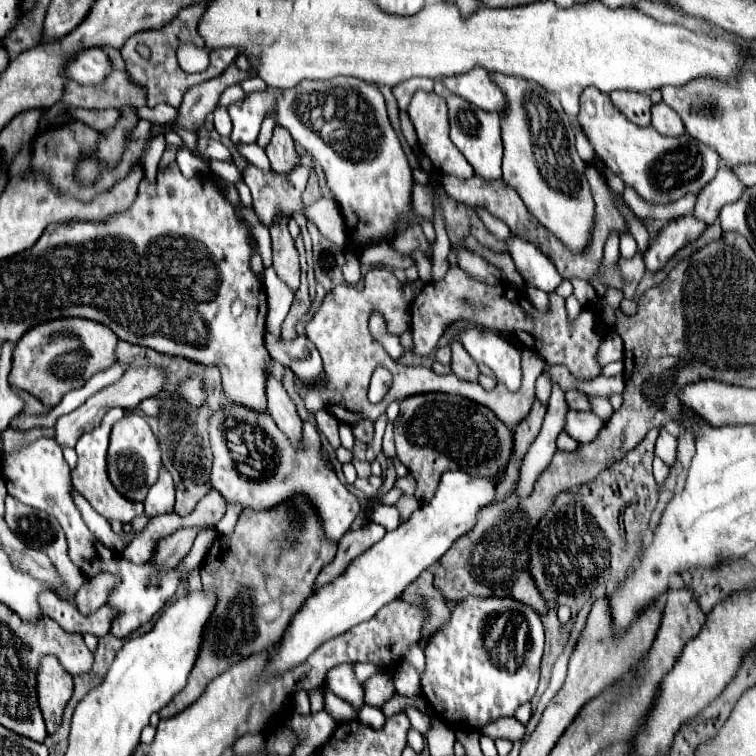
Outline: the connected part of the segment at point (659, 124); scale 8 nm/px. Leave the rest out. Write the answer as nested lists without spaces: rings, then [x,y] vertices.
[[[664,101],[652,105],[652,125],[662,135],[680,135],[680,133],[684,133],[684,123],[678,119],[678,115]]]

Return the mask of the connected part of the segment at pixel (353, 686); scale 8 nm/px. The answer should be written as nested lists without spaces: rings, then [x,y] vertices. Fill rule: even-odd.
[[[352,663],[332,667],[332,671],[328,671],[326,675],[326,687],[330,687],[330,691],[336,693],[338,697],[354,705],[362,705],[362,687],[352,675]]]

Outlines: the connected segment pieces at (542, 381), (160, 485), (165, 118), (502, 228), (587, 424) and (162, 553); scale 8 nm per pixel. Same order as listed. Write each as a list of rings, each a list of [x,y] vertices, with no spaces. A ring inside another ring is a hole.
[[[541,374],[536,381],[536,398],[540,399],[544,405],[548,405],[548,397],[550,397],[550,381],[546,379],[546,375]]]
[[[162,469],[156,485],[150,487],[148,497],[144,499],[144,507],[146,507],[146,513],[152,517],[172,513],[172,509],[174,509],[174,483],[172,483],[172,477],[166,469]]]
[[[156,105],[156,107],[142,107],[138,111],[140,119],[148,119],[156,125],[170,125],[176,119],[176,109],[170,105]]]
[[[476,209],[478,211],[478,215],[480,215],[480,219],[484,221],[484,225],[490,229],[490,233],[494,233],[498,239],[502,239],[502,241],[506,241],[508,237],[512,237],[512,233],[510,233],[510,229],[500,221],[500,219],[496,219],[496,217],[492,217],[488,211],[484,211],[484,209]]]
[[[568,411],[566,429],[568,429],[568,433],[570,433],[578,443],[592,441],[592,439],[600,433],[602,427],[604,427],[604,421],[596,417],[591,411]]]
[[[180,527],[180,531],[174,531],[168,535],[168,539],[162,539],[156,551],[156,563],[162,567],[176,567],[180,559],[190,551],[194,539],[198,533],[208,531],[214,527]]]

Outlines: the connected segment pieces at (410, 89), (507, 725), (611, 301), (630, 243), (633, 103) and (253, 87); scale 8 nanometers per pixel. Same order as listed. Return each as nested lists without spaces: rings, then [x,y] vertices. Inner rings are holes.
[[[412,77],[400,85],[394,87],[394,95],[398,99],[398,105],[400,105],[400,111],[406,109],[406,105],[410,103],[410,97],[414,91],[434,91],[434,79],[424,79],[424,77]]]
[[[502,717],[502,719],[496,719],[494,723],[488,723],[486,727],[482,727],[480,733],[488,735],[492,739],[504,737],[504,739],[510,739],[510,741],[518,741],[518,739],[524,737],[526,725],[520,723],[516,717]]]
[[[606,287],[604,301],[606,301],[606,303],[612,307],[612,309],[618,309],[622,299],[624,299],[624,293],[622,293],[622,291],[618,291],[618,289],[612,289],[612,287]]]
[[[620,235],[620,255],[624,259],[632,259],[636,255],[636,241],[632,235]]]
[[[612,91],[610,99],[620,113],[636,125],[650,125],[650,97],[636,91]]]
[[[254,75],[254,77],[244,79],[244,81],[240,83],[240,87],[242,87],[246,93],[250,93],[250,91],[262,91],[262,89],[266,87],[266,83],[264,83],[264,79],[260,79],[258,75]]]

